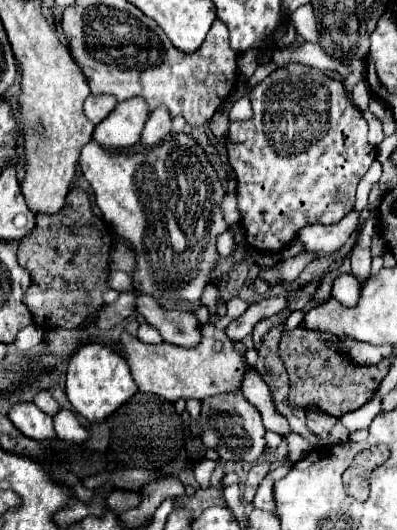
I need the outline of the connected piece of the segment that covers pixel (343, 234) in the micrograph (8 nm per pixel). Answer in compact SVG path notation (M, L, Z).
M351 210L341 222L333 224L333 226L305 226L305 230L301 230L299 240L305 248L305 252L315 254L315 258L323 258L323 256L331 256L333 252L337 252L341 246L345 246L351 238L351 234L355 232L359 222L359 212Z

